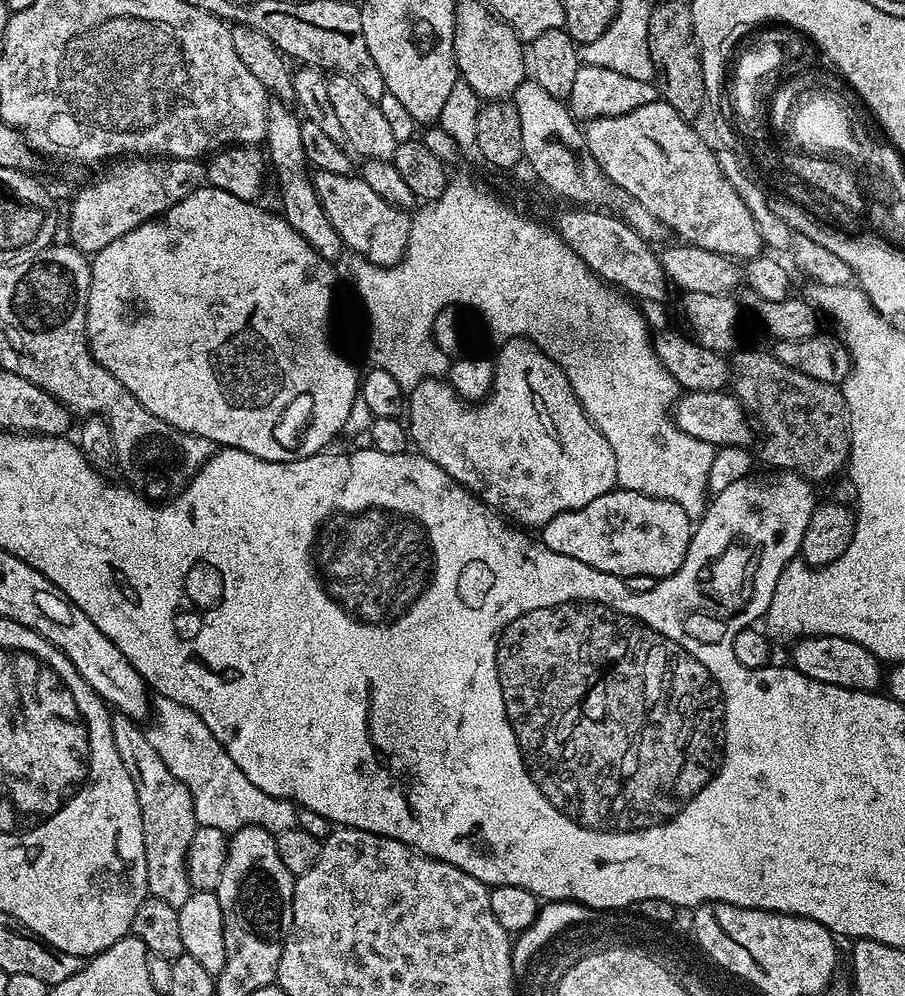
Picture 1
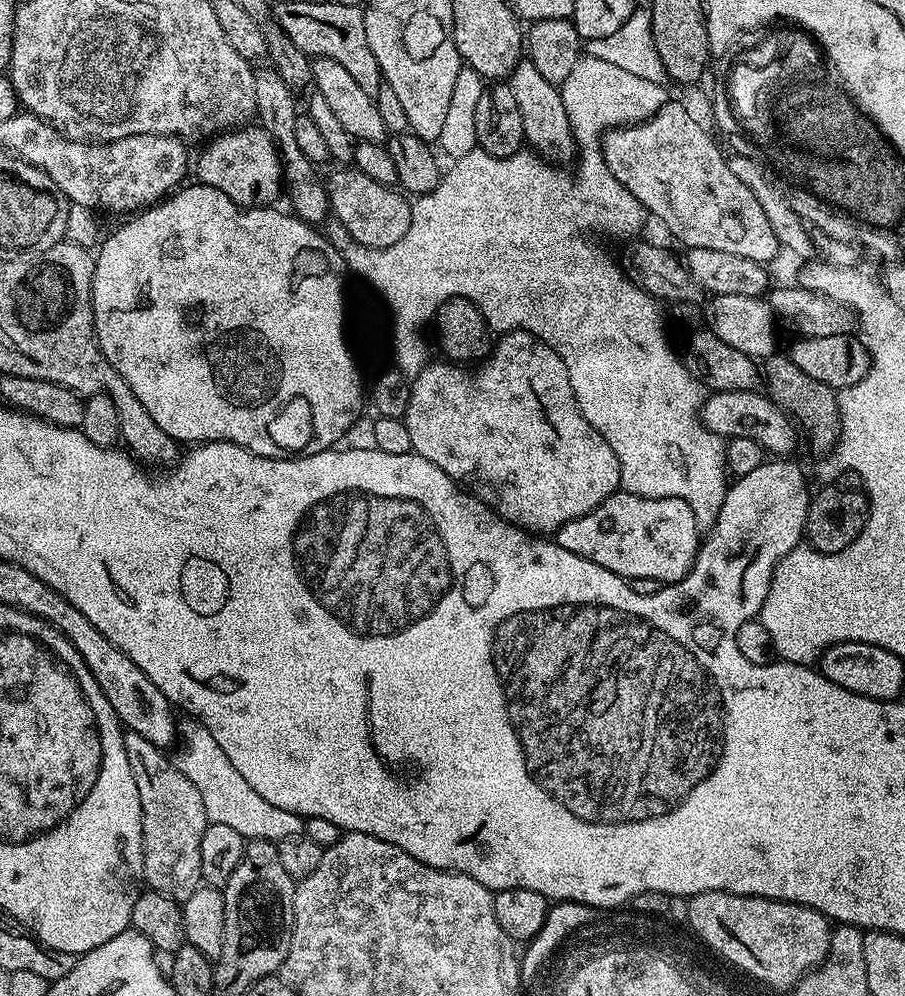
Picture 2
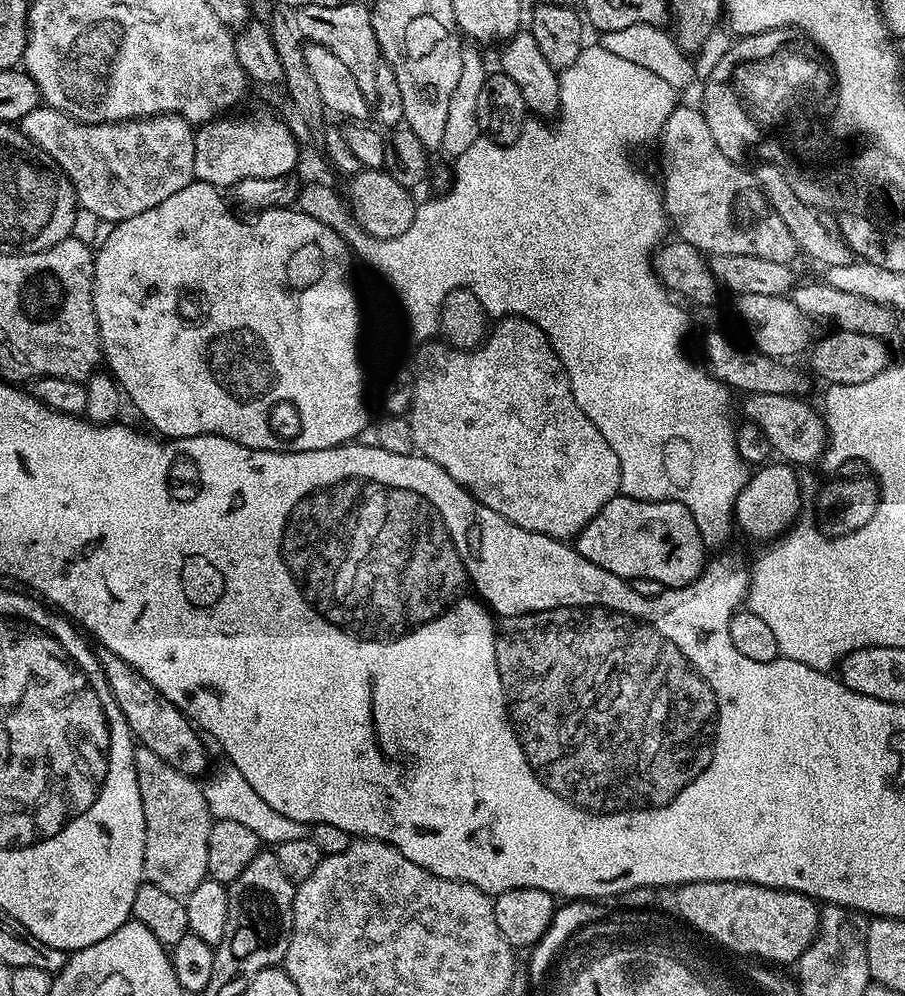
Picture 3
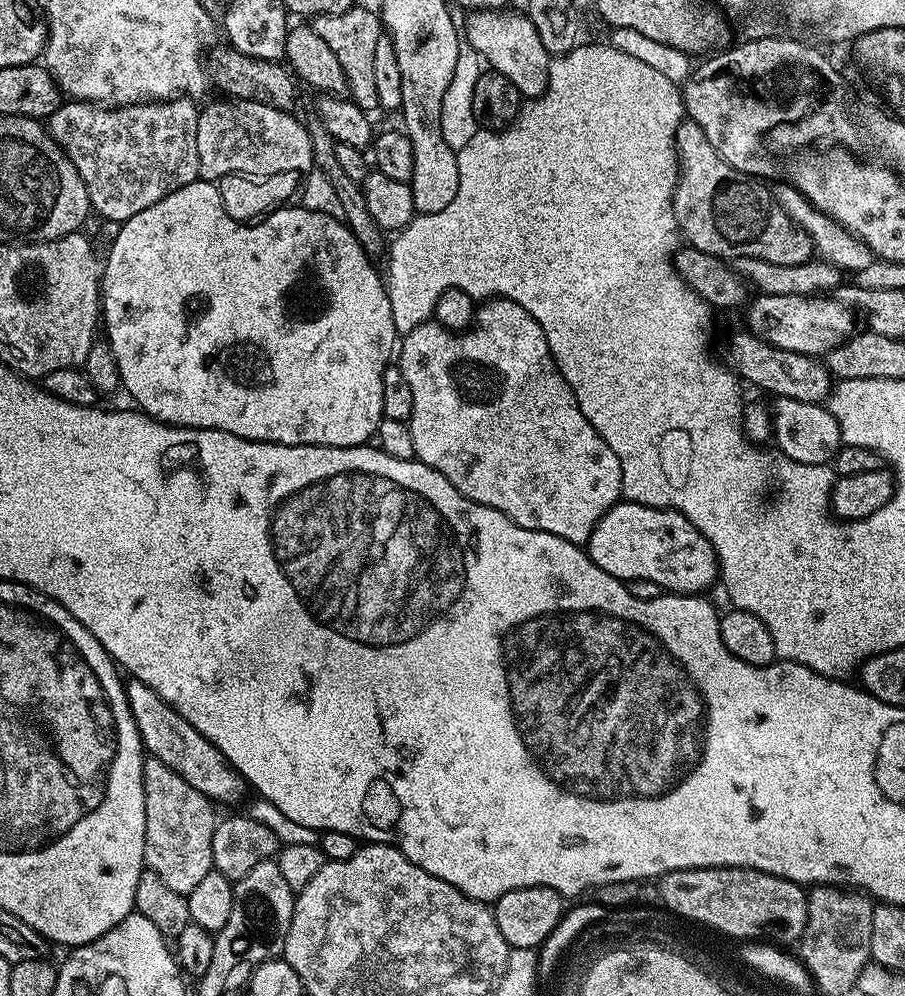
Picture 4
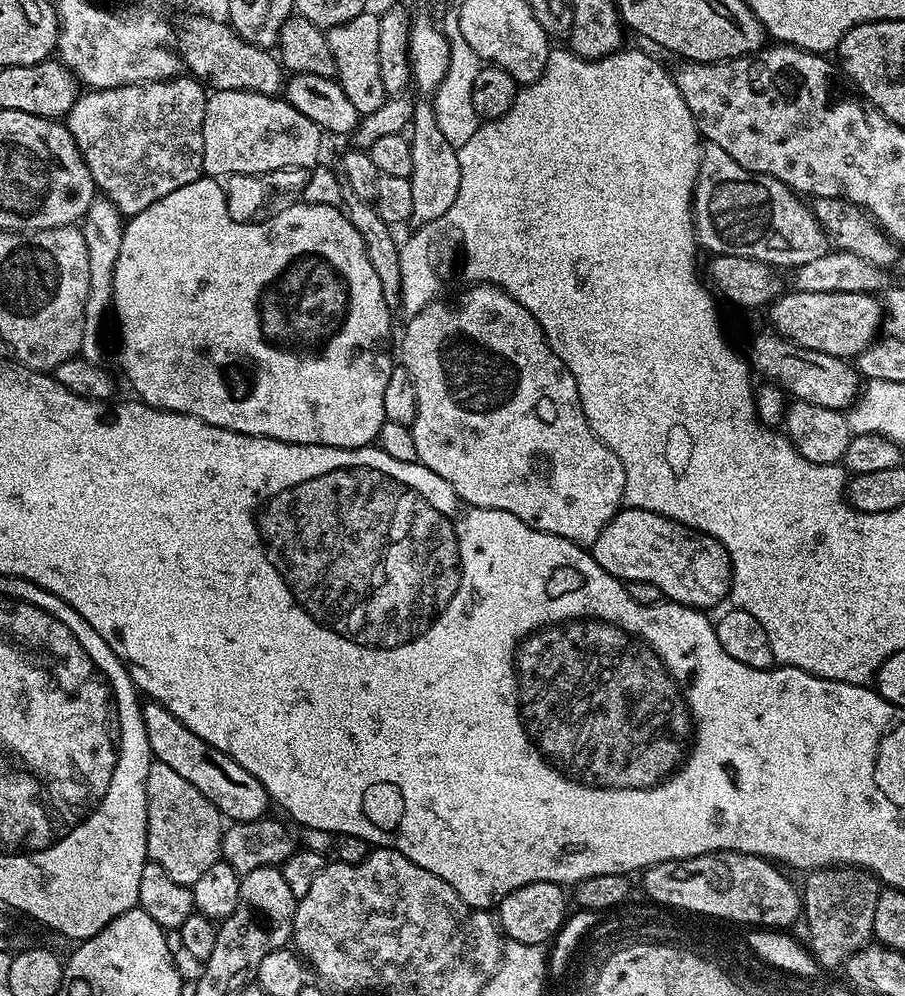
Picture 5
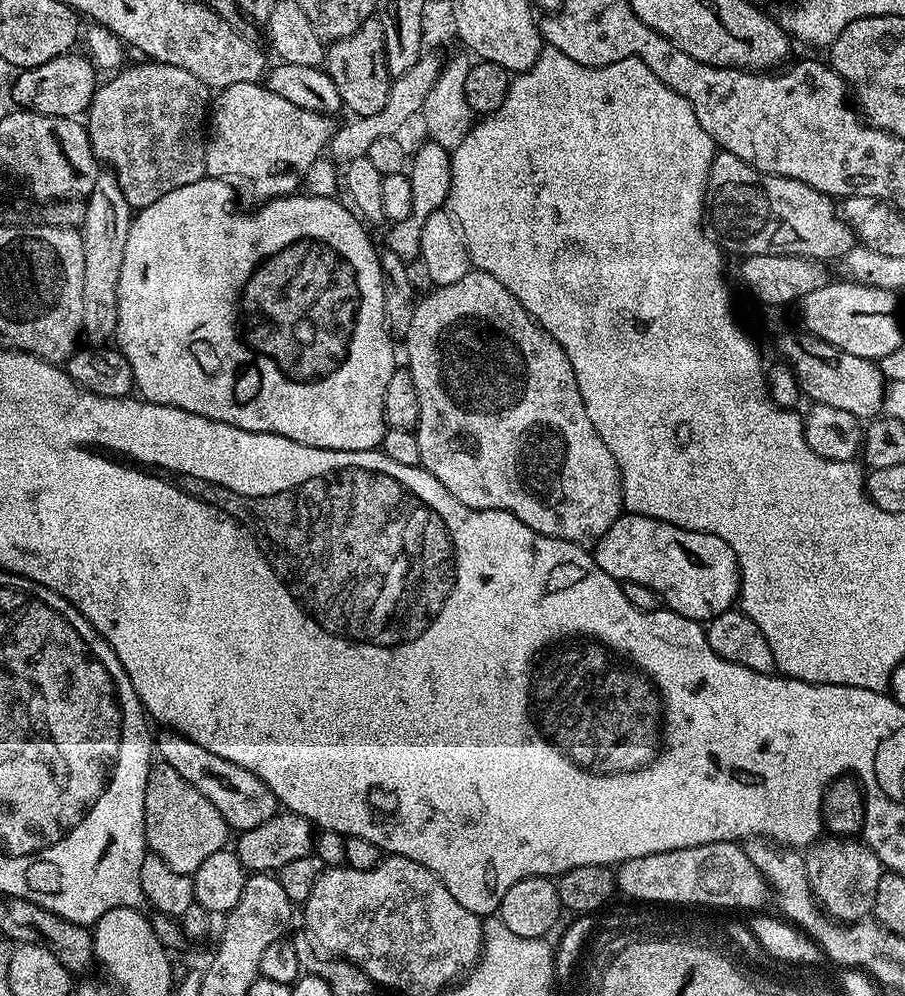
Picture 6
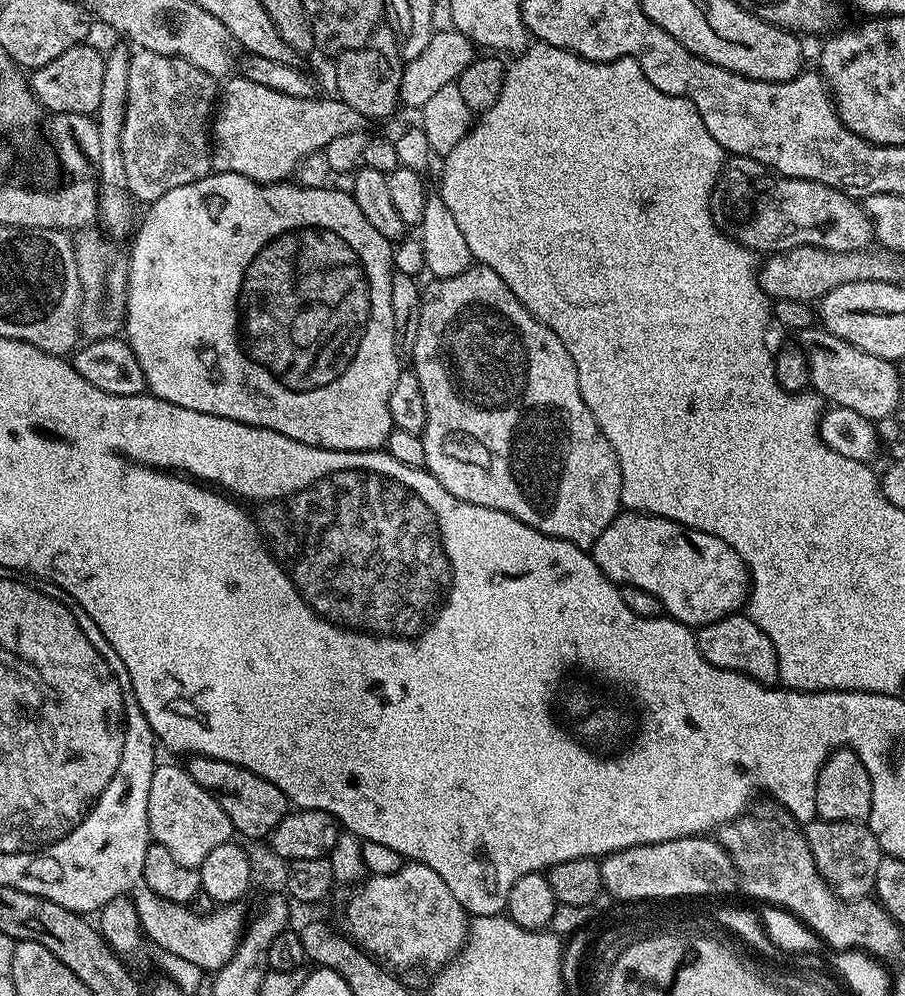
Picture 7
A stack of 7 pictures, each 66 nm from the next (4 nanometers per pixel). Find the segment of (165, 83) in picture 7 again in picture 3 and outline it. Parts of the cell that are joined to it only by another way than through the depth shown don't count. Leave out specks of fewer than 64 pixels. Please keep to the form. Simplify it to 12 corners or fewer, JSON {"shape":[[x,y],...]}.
{"shape":[[41,106],[22,135],[79,207],[119,222],[194,180],[181,116],[86,124]]}

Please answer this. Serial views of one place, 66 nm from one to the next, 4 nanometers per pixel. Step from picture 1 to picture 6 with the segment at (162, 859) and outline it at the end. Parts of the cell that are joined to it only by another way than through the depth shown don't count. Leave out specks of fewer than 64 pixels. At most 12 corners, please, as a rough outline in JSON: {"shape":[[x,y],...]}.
{"shape":[[163,762],[148,771],[144,842],[191,876],[229,843],[222,814]]}

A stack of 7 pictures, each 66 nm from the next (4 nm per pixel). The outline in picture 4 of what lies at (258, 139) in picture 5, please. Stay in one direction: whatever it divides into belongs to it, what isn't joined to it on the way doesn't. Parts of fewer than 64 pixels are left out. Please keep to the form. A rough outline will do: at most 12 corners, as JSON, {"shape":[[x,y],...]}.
{"shape":[[220,98],[200,111],[204,180],[313,165],[293,113]]}

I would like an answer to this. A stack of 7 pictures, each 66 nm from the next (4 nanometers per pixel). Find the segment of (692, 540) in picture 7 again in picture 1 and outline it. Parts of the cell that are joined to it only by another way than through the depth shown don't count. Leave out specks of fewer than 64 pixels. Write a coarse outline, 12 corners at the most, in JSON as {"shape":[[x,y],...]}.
{"shape":[[625,488],[538,539],[594,570],[673,576],[694,520]]}

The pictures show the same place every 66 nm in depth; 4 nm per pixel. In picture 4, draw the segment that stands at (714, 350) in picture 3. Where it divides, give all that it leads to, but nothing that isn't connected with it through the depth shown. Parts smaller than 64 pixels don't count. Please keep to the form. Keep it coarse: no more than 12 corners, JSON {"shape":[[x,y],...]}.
{"shape":[[747,330],[729,338],[741,381],[824,404],[832,373],[817,357],[782,350]]}

